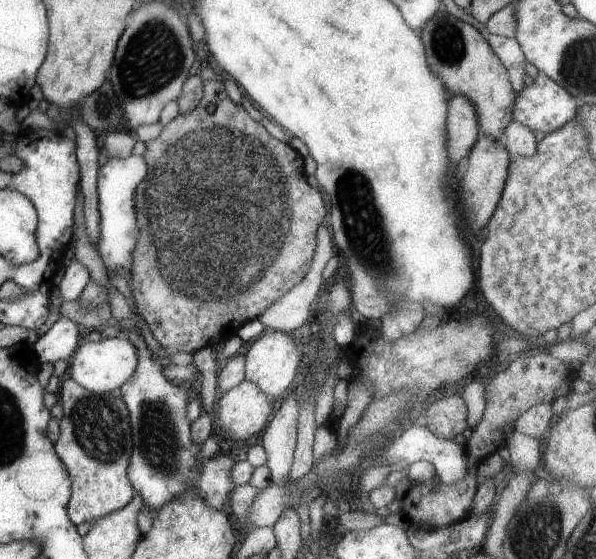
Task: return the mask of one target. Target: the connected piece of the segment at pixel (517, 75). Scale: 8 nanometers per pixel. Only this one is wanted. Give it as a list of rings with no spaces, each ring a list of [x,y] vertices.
[[[487,34],[486,42],[501,60],[509,75],[509,85],[515,94],[518,94],[524,87],[523,80],[526,76],[525,59],[517,40],[513,37],[503,37],[495,34]]]

